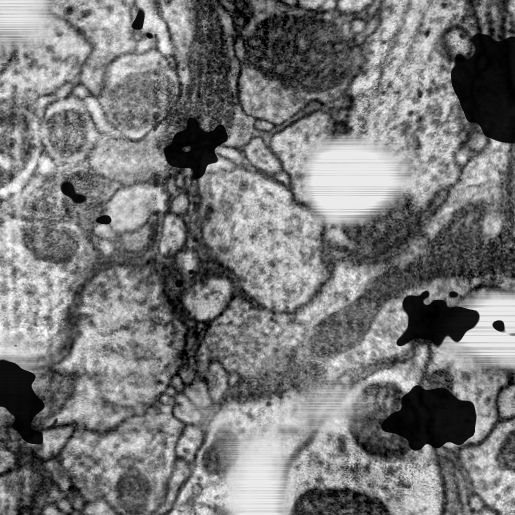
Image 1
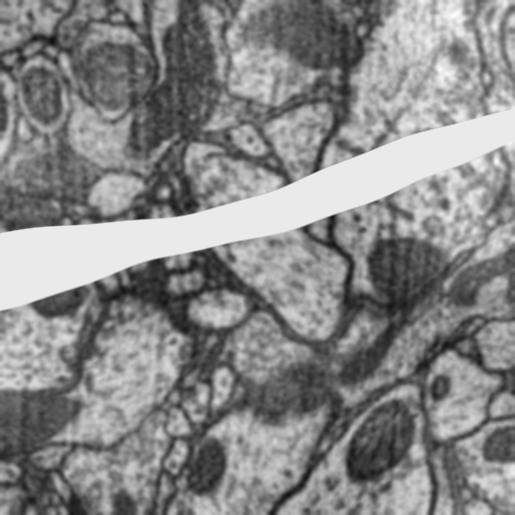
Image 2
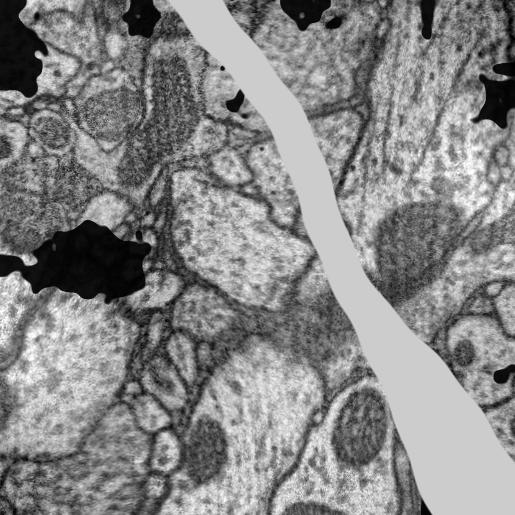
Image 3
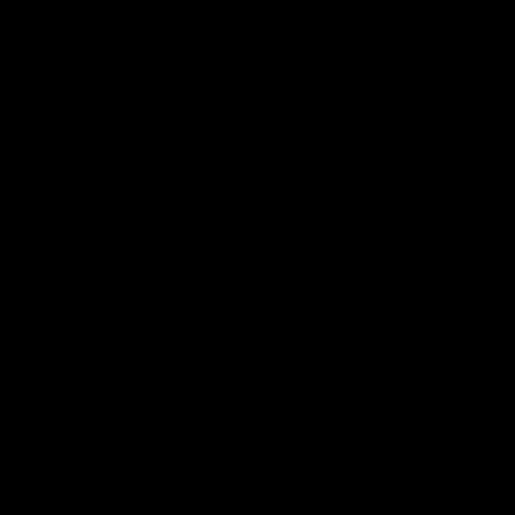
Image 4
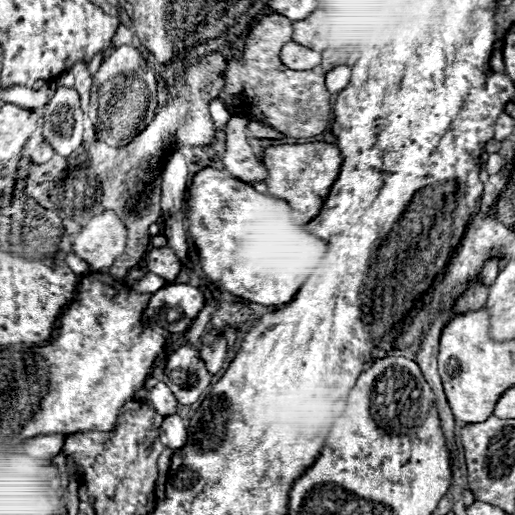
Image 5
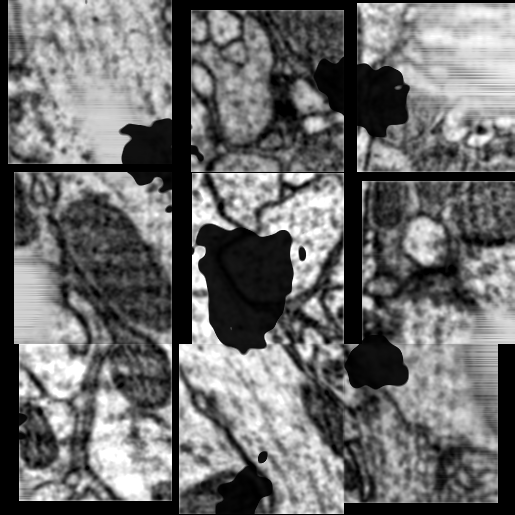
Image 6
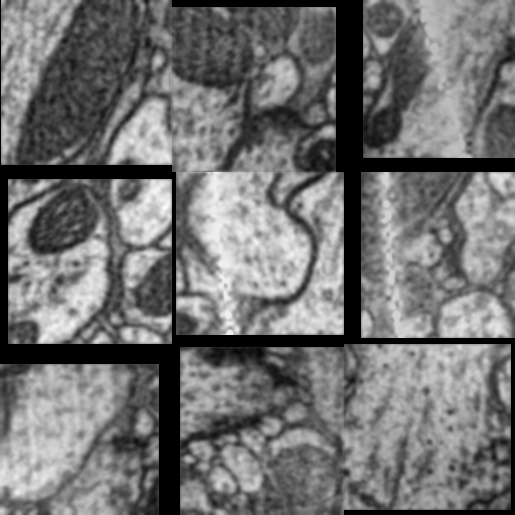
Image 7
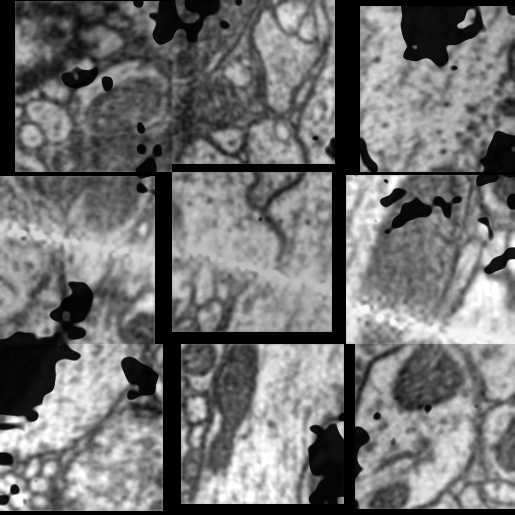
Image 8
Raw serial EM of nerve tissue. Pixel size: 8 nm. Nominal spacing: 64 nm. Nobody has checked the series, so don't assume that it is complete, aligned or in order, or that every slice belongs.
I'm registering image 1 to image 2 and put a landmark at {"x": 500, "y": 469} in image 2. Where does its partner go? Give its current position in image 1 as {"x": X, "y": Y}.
{"x": 511, "y": 483}

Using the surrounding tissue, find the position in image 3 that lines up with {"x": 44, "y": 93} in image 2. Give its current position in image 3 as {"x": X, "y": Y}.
{"x": 56, "y": 131}

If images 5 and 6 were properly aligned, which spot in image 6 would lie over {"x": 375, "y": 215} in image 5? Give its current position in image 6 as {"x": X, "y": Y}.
{"x": 165, "y": 225}

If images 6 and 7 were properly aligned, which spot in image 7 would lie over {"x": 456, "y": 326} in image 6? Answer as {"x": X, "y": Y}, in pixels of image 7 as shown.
{"x": 250, "y": 162}

